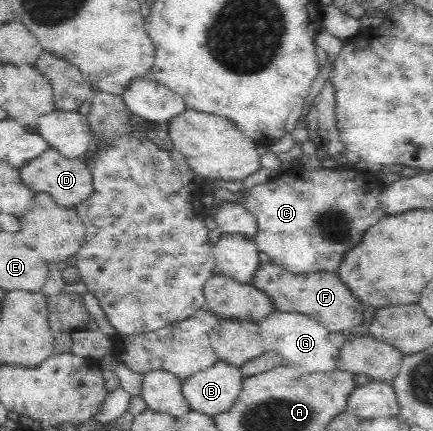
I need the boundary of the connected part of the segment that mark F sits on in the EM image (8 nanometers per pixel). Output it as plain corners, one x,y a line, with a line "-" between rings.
267,262
266,265
258,267
250,283
268,294
276,310
307,314
330,331
343,332
360,325
363,321
364,305
348,291
349,287
342,283
337,274
334,275
332,272
294,275
280,265
274,265
274,262

